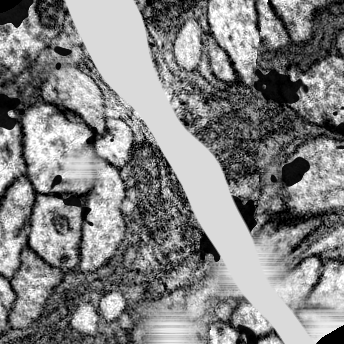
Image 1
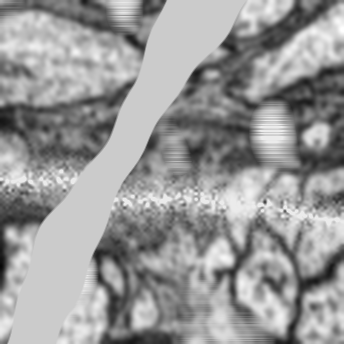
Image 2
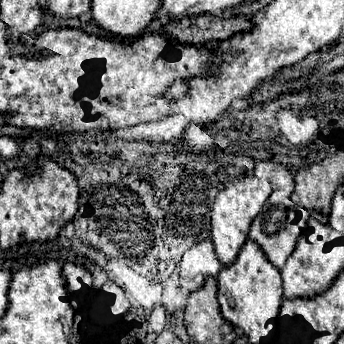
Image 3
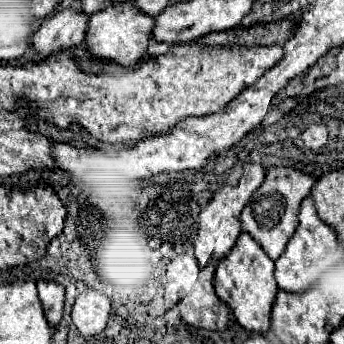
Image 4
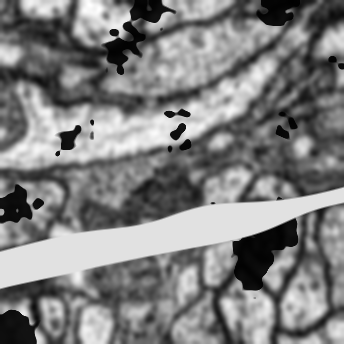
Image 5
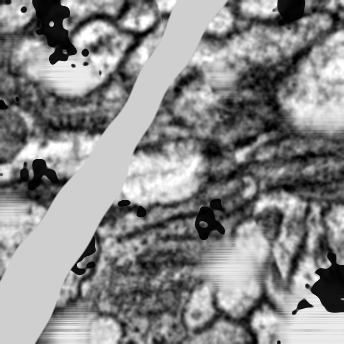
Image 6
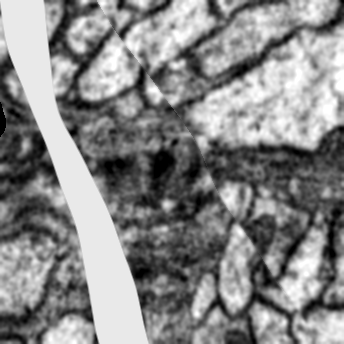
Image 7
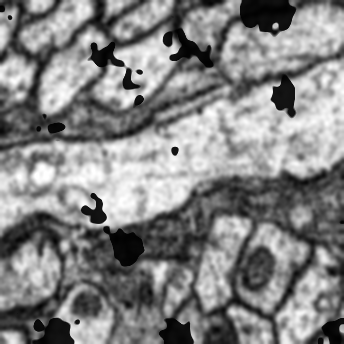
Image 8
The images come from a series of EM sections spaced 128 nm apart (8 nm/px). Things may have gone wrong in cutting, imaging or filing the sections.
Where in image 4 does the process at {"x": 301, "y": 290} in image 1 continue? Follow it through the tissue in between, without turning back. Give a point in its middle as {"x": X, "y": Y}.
{"x": 121, "y": 34}

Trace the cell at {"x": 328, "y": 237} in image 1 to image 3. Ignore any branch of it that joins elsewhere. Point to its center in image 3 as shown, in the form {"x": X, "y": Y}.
{"x": 20, "y": 3}

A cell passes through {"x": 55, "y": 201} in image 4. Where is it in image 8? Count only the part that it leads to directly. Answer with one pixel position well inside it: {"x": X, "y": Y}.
{"x": 26, "y": 277}

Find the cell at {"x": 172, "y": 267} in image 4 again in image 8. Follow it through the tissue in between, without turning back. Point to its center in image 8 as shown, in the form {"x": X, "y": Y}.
{"x": 179, "y": 290}

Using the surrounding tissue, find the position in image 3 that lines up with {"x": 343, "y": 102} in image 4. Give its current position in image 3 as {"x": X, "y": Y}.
{"x": 327, "y": 107}

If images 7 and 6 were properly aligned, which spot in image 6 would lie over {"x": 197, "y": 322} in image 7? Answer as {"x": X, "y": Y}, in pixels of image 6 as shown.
{"x": 188, "y": 335}

